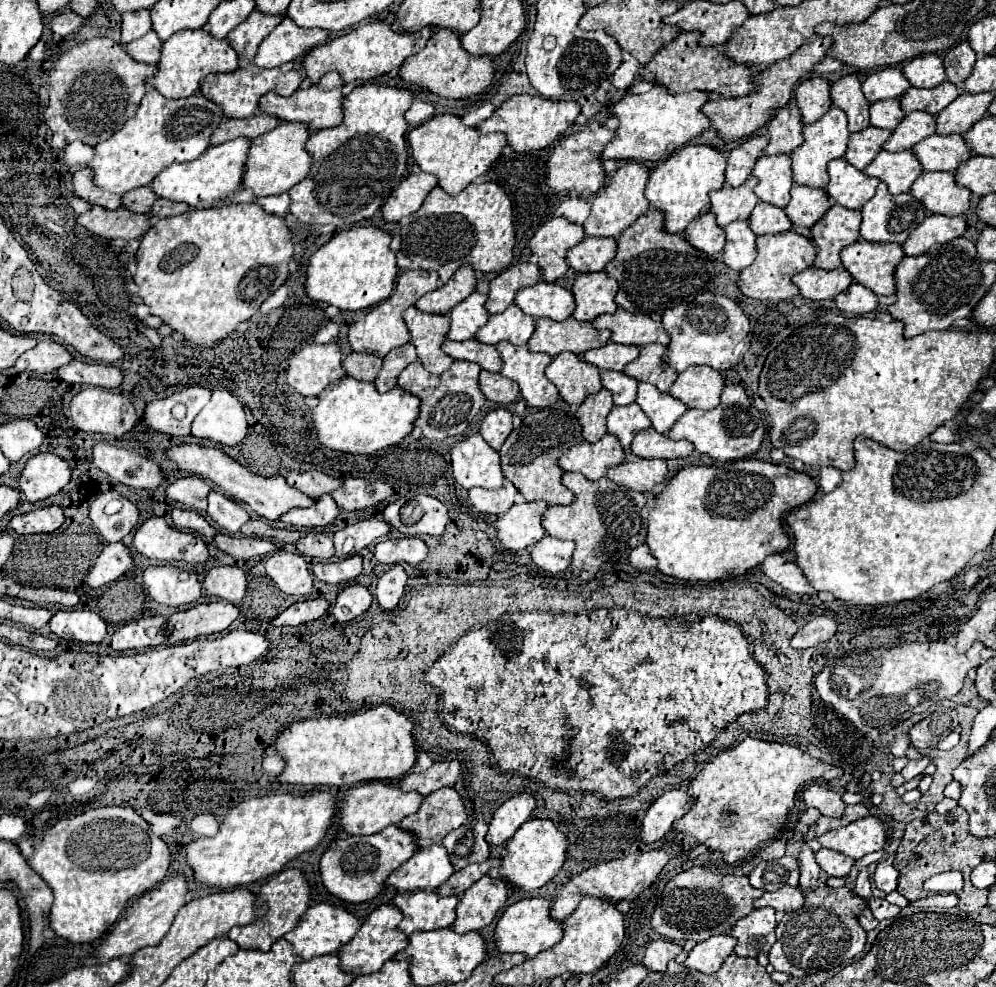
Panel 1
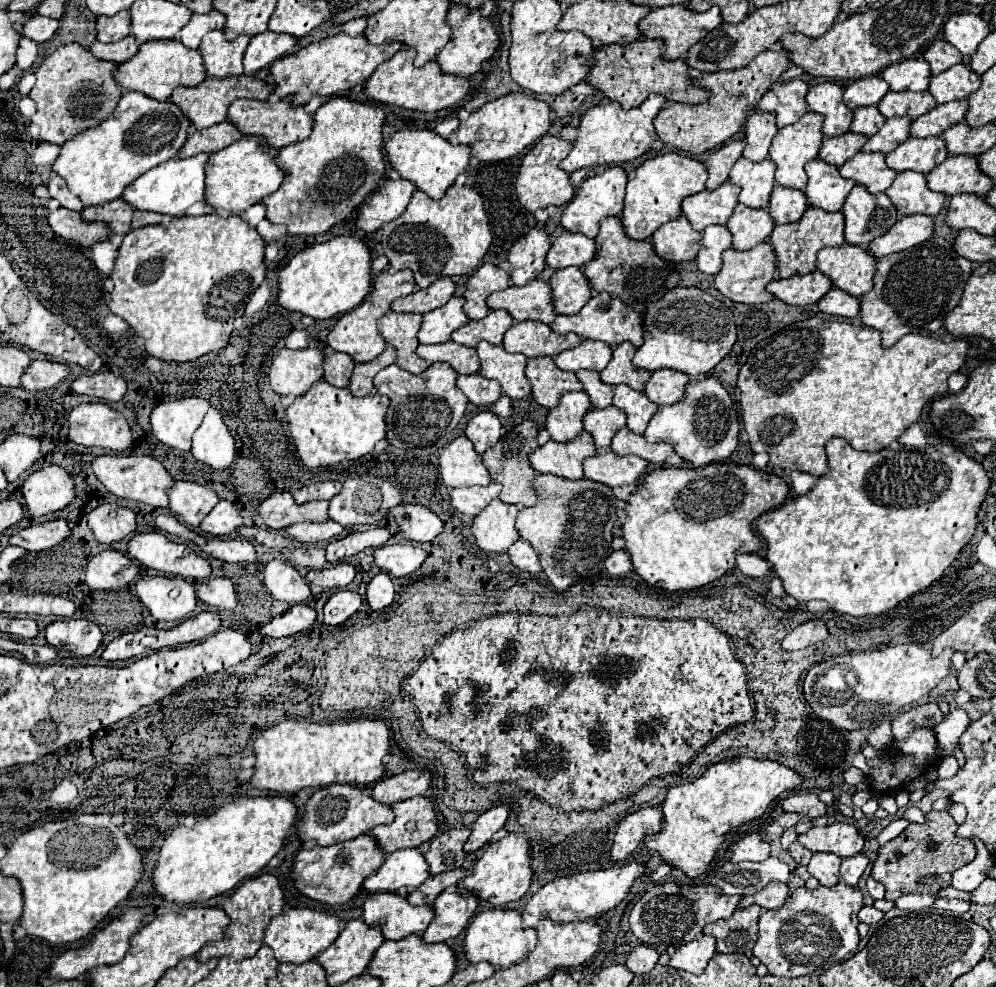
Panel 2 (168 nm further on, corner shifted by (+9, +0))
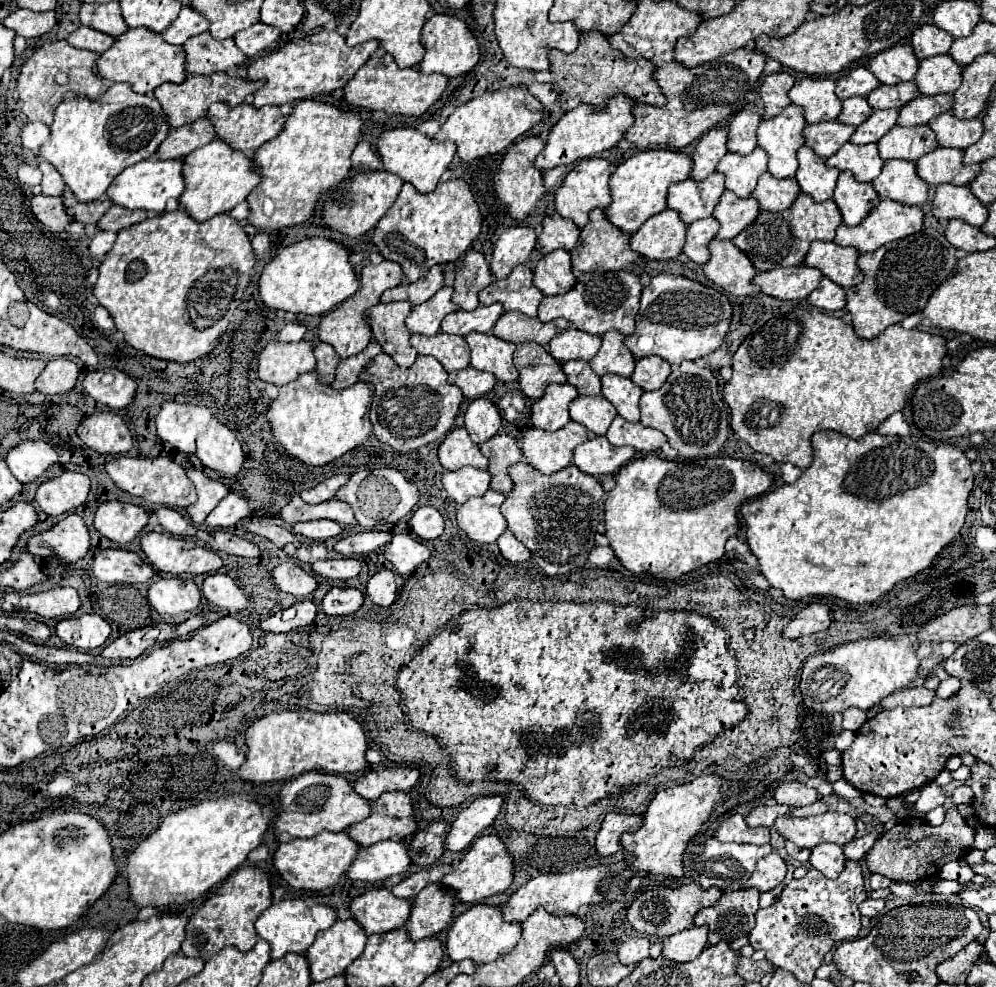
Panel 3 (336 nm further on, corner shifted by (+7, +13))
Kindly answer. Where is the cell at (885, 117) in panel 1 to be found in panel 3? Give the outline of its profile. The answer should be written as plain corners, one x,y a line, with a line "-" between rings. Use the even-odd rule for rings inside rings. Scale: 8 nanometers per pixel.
853,96
853,98
843,100
843,110
837,116
837,122
859,126
861,122
865,122
865,118
869,118
871,112
873,110
871,106
867,106
867,100
863,96

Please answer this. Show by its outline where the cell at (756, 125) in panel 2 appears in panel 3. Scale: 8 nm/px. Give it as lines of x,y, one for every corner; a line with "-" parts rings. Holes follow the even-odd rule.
743,108
727,122
727,150
735,154
749,154
757,146
757,126
761,122
761,112
755,112
751,108

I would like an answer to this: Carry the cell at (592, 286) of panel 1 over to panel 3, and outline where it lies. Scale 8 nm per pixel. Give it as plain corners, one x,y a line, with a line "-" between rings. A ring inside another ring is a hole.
553,250
543,256
533,268
533,284
543,294
565,294
573,288
575,276
569,262
569,252

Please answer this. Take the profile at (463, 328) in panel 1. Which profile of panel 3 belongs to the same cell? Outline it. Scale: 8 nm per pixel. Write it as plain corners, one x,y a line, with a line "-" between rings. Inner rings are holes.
443,286
433,298
429,298
427,302
413,306
409,318
405,318
405,326
409,332
413,334
425,334
425,336
433,336
439,332
439,324
441,320
457,310
457,306
451,302
451,294
453,290

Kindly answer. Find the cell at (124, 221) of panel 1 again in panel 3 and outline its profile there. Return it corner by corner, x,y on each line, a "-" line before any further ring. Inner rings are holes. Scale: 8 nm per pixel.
37,194
29,198
28,205
36,217
35,220
41,222
47,230
63,232
71,224
69,216
65,214
65,210
61,206
61,198

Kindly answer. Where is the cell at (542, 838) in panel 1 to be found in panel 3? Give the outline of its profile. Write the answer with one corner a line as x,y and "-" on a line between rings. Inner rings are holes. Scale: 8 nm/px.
489,834
489,836
477,838
471,844
471,848
465,852
465,856
457,862
455,870
451,874
443,876
441,886
447,890
453,890
455,898
459,902
477,904
487,896
505,892
511,882
513,882
513,858
507,854
503,840
495,834

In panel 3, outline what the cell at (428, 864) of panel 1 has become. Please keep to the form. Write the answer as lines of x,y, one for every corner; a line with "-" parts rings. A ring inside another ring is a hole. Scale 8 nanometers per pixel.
385,840
367,848
359,848
357,858
347,868
345,876
349,880
375,884
375,882
385,882
393,874
401,874
409,866
411,862
405,844
397,840

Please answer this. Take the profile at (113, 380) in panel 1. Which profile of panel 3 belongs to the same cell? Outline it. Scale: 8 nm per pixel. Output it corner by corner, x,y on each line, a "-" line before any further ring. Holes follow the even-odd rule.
95,370
85,376
83,388
105,408
121,410
133,402
137,384
119,370

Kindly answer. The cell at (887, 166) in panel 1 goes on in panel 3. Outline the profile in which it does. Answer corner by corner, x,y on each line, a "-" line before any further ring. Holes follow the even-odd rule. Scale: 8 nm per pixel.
843,144
831,158
825,160
827,166
837,170
849,170
853,172
853,178
857,182
873,182
883,166
883,160
877,154
877,144

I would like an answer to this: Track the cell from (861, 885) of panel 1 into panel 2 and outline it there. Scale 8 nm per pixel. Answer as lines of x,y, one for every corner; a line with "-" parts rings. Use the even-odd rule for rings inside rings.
859,853
855,857
849,857
849,859
843,859
843,863
841,863
841,881
851,885
851,887
857,887
857,881
863,875
867,863
869,863
869,859
863,853

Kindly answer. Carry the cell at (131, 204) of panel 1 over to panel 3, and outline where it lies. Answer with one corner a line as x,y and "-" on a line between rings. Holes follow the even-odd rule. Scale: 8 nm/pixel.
63,190
61,198
63,198
65,212
67,212
75,222
81,222
81,224
97,224
99,218
105,214
105,210
111,208
111,202
109,202
109,200
77,202
77,200
69,194
69,190

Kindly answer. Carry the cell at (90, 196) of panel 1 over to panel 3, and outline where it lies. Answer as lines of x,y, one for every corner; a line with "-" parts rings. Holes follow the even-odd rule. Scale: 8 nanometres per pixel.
41,162
39,170
43,172
41,178
41,190
45,196
61,196
61,190
65,188
65,184
61,182
61,176
57,176
57,170
53,170
53,166
49,166
49,162

